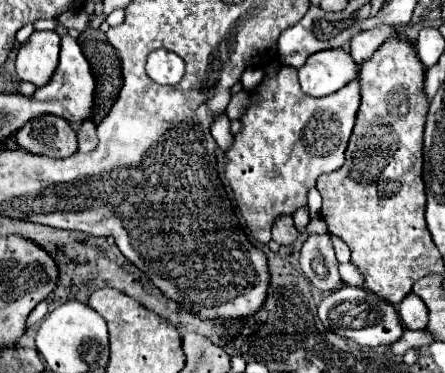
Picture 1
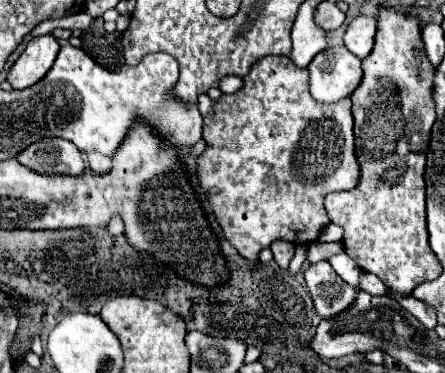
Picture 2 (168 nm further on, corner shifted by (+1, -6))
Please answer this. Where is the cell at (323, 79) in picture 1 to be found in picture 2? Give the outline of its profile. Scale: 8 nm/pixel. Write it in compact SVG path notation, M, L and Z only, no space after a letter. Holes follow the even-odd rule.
M333 46L313 58L309 68L309 92L319 102L337 102L353 94L363 70L345 46Z

